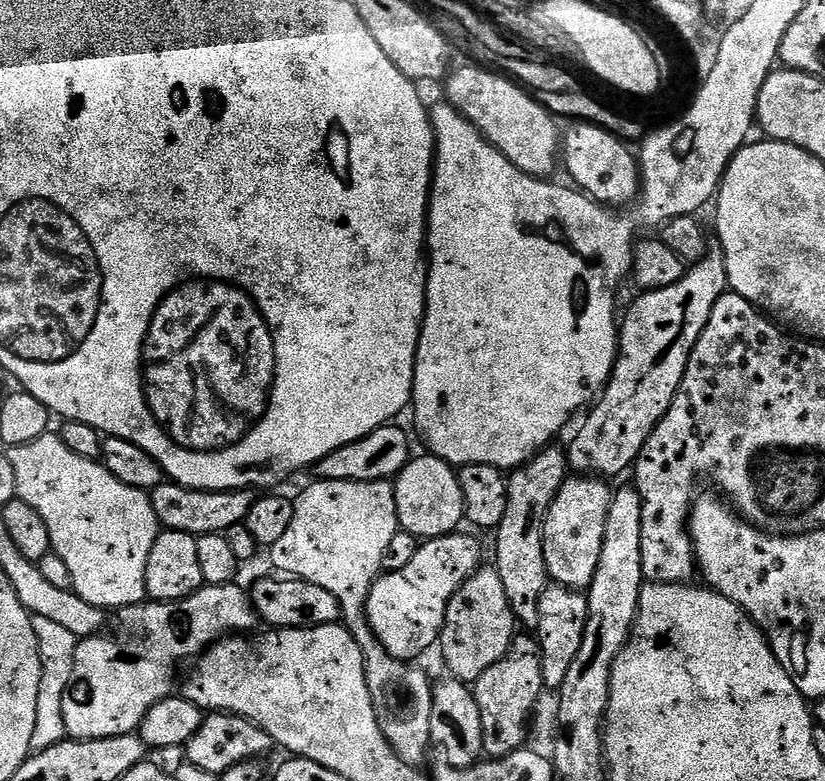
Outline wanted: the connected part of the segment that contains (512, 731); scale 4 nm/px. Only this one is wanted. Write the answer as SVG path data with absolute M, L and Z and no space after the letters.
M528 634L517 635L510 650L474 685L478 710L482 714L484 731L484 751L489 757L499 758L512 752L519 752L525 747L524 739L528 736L528 715L536 708L540 692L545 691L542 678L542 658L540 646Z

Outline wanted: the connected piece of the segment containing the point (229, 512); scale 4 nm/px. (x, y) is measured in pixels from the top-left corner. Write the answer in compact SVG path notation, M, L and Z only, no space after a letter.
M165 482L151 489L154 514L158 514L161 525L169 532L185 532L191 536L205 536L215 532L227 534L230 526L238 526L247 521L250 506L258 499L252 490L238 492L207 492L184 488L180 484Z

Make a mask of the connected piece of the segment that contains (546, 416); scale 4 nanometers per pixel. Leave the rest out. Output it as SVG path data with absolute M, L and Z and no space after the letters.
M441 103L441 108L433 107L430 115L432 117L432 130L436 133L436 163L432 170L432 190L428 197L428 234L426 237L426 248L428 258L428 293L426 294L426 310L424 311L424 325L420 331L420 341L416 351L416 373L414 374L414 386L412 387L412 402L410 412L416 415L416 428L420 431L422 439L428 443L427 451L431 455L444 460L447 464L453 466L463 466L466 464L489 464L501 470L515 470L523 468L533 456L549 447L552 440L568 423L572 420L575 412L583 413L599 397L602 389L607 385L612 377L612 367L616 365L618 355L618 312L616 316L616 291L620 288L620 283L624 279L629 279L630 273L634 268L634 249L638 243L636 236L636 224L628 216L623 216L623 211L617 210L612 206L605 206L592 199L591 196L577 190L575 187L567 186L563 188L560 184L548 184L547 179L537 178L526 174L518 166L514 166L503 156L500 151L491 144L484 135L480 133L475 124L466 119L464 115L456 111L451 104Z

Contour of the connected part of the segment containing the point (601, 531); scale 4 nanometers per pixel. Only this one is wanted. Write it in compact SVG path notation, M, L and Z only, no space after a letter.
M588 474L573 475L560 487L550 506L550 514L546 514L544 523L546 570L549 577L564 588L587 590L592 585L594 570L598 570L598 558L602 558L602 542L606 538L606 518L610 514L614 495L613 489L608 489L608 484L609 481L604 478L593 478Z

